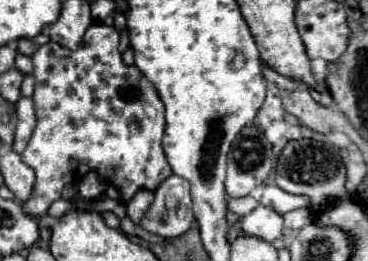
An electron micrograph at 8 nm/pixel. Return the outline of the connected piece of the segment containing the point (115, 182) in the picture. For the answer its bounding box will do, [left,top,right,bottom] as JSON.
[20,22,172,218]

